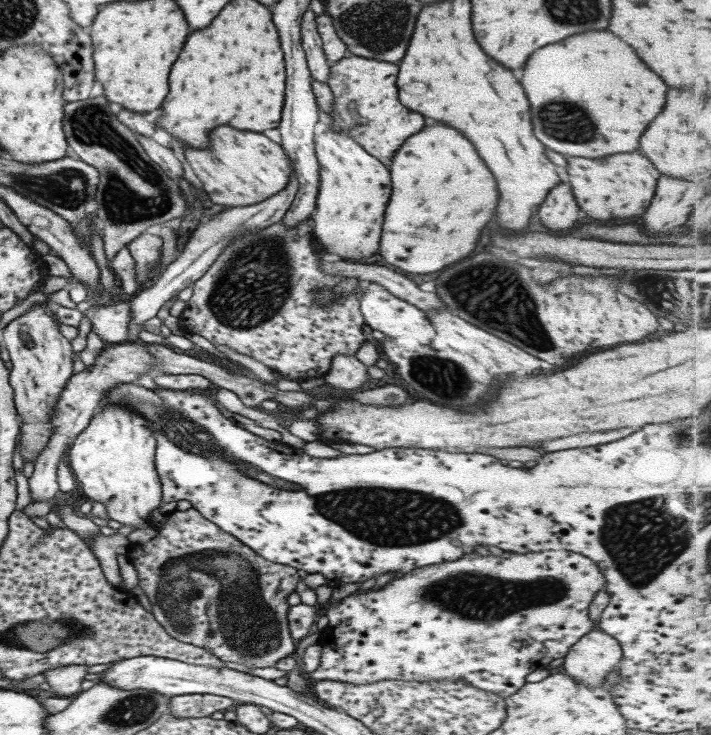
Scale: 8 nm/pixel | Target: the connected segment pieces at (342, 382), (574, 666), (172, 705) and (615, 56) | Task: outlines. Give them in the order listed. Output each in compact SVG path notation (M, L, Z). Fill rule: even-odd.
M335 354L331 366L322 376L324 383L342 388L343 390L355 390L359 388L367 377L366 367L356 360L354 356L345 356L345 354Z
M591 629L567 651L562 666L579 684L600 687L607 672L620 662L621 655L615 638L599 629Z
M179 694L169 699L167 712L175 718L203 718L231 709L236 703L217 694Z
M589 30L585 34L573 34L571 38L563 38L563 42L543 46L527 58L519 84L523 86L526 99L529 103L529 116L532 123L532 131L535 138L547 149L565 154L565 156L583 156L583 158L603 158L607 154L617 152L631 152L639 144L639 136L643 128L659 114L663 102L665 102L665 84L659 76L655 76L633 52L631 46L621 42L617 36L613 36L609 30ZM601 78L607 78L611 86L623 92L633 92L635 96L629 96L631 104L625 108L621 100L603 100L601 98ZM597 110L607 110L607 114L617 114L617 118L599 118Z

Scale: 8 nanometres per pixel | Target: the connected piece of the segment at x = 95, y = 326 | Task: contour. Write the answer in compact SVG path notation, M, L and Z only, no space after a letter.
M129 302L118 304L104 303L95 309L89 307L85 316L93 330L105 344L129 342L128 322L130 321L131 307Z

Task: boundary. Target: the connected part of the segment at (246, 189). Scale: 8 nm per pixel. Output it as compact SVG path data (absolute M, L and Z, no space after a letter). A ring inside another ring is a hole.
M215 126L207 138L207 148L196 149L183 145L182 149L185 162L201 181L202 189L211 202L226 208L249 206L272 197L286 187L293 168L281 144L267 139L262 133L243 130L241 134L231 126Z

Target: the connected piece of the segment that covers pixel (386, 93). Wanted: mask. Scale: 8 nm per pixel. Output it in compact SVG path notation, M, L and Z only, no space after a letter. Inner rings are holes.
M322 13L315 17L314 23L327 62L331 64L326 84L334 100L332 112L335 115L330 115L332 127L354 138L355 142L358 142L379 162L391 159L395 151L403 144L403 140L419 132L425 124L421 114L411 114L397 100L397 90L395 90L397 66L389 62L355 55L344 58L346 46L336 35L332 18Z

